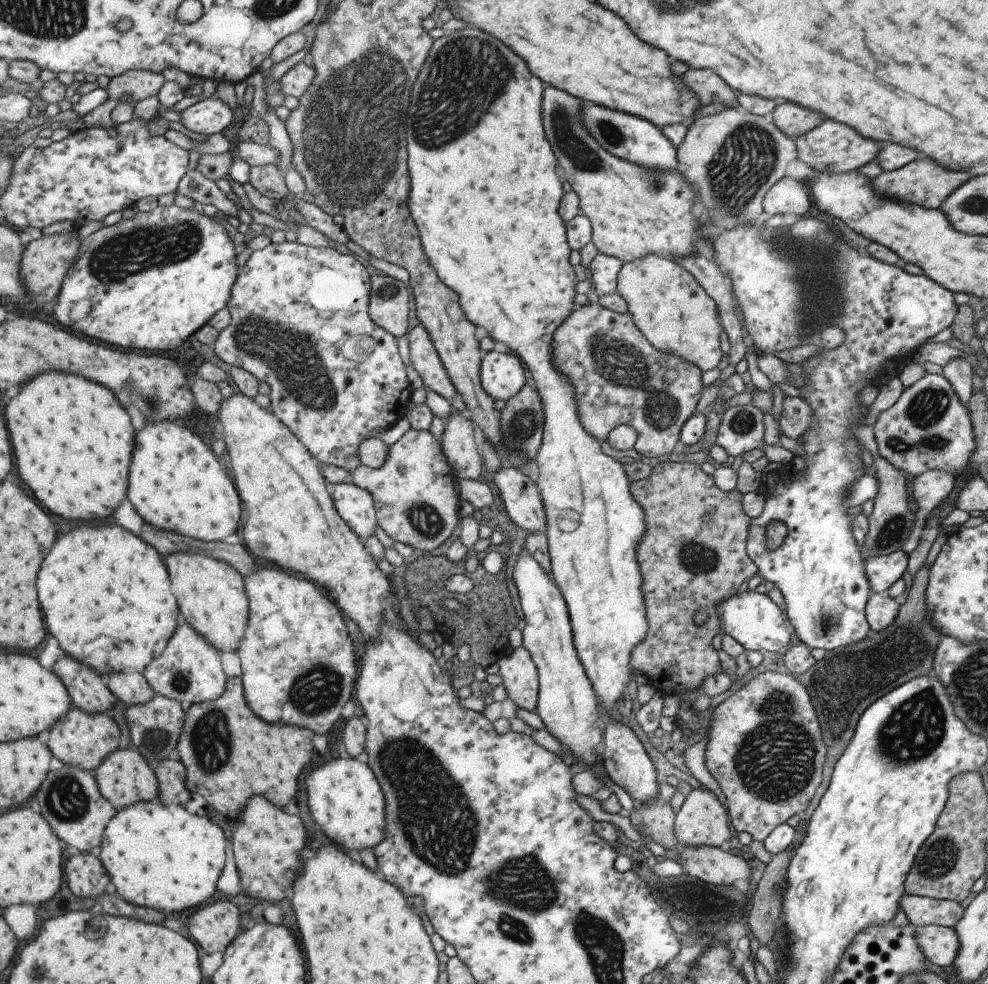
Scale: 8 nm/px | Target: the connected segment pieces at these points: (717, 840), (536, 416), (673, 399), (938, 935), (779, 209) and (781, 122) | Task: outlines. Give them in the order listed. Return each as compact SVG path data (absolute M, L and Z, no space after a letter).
M701 786L693 788L683 799L681 808L677 810L677 814L674 814L672 830L676 841L689 846L689 848L691 846L693 848L697 848L697 846L724 848L730 842L732 831L726 810L709 790L705 790Z
M529 382L509 400L499 414L499 436L507 450L521 452L525 462L534 460L541 443L543 410Z
M595 301L575 307L559 328L555 328L551 338L551 364L573 386L575 404L579 404L579 422L589 436L601 442L619 424L629 424L636 434L633 450L648 458L673 451L680 430L687 418L694 414L703 389L702 373L697 366L673 354L659 352L635 327L631 314L616 314Z
M940 925L915 927L915 944L919 952L923 952L923 957L939 968L951 965L959 950L959 938L953 927Z
M782 177L778 182L775 182L767 190L762 201L762 210L765 217L777 214L803 216L812 206L807 190L799 184L799 181L788 177Z
M789 102L775 106L769 118L783 135L793 139L815 128L821 120L819 114L793 106Z

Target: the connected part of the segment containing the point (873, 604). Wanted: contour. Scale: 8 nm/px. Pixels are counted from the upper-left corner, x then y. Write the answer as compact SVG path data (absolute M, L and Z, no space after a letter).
M870 592L864 607L865 621L870 631L879 632L887 628L893 622L897 610L898 606L893 597L888 596L888 592Z

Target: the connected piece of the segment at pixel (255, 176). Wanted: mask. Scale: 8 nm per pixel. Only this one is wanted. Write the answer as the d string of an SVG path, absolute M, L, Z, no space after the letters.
M257 166L250 168L248 181L253 188L269 199L280 201L289 194L284 174L276 166Z

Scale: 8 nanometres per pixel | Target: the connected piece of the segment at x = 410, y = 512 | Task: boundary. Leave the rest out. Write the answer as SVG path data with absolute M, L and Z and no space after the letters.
M407 430L389 446L387 454L389 456L379 468L359 466L357 470L348 472L351 481L373 497L378 527L391 540L416 552L429 553L451 536L461 520L451 468L442 448L439 448L439 442L428 430Z

